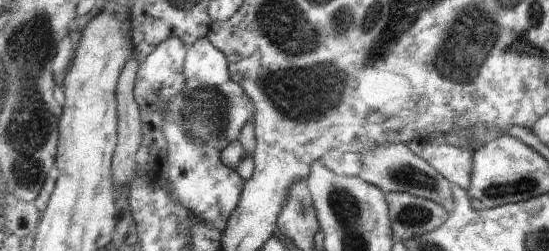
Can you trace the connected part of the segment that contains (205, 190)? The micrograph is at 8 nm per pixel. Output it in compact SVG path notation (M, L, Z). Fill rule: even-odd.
M208 37L200 38L188 47L183 72L187 84L167 103L163 117L162 131L167 143L163 157L164 163L170 166L168 183L175 199L183 208L189 209L208 225L223 231L231 213L237 208L245 180L235 169L230 169L222 163L221 153L228 143L240 135L242 127L252 117L255 107L242 86L230 77L226 56L210 43Z

